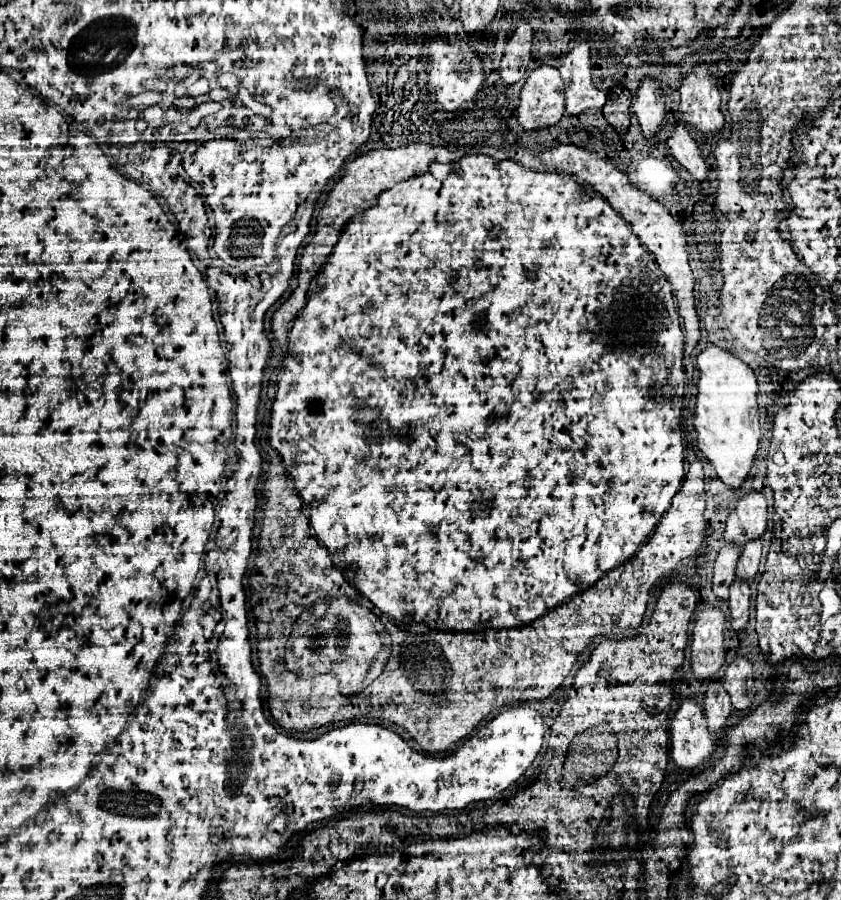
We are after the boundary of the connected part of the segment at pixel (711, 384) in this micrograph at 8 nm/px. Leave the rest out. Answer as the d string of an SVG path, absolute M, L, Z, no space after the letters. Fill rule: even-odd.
M708 345L698 355L698 367L700 381L694 407L698 449L712 463L718 479L722 479L730 489L740 489L740 485L748 477L760 441L756 375L742 359L716 345Z

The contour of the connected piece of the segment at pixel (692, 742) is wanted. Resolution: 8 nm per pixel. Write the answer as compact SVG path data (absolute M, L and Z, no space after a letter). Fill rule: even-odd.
M684 699L676 711L670 725L670 735L672 759L682 769L702 769L714 753L714 743L706 729L706 717L694 699Z

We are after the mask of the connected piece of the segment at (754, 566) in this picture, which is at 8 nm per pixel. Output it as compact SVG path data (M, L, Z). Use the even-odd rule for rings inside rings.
M750 541L750 545L746 545L746 549L742 549L742 555L740 555L738 567L736 567L736 577L740 581L752 583L752 579L758 573L760 553L762 553L762 543L760 541Z

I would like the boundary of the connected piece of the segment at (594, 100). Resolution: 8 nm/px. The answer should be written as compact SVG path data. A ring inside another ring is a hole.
M580 43L574 51L568 53L564 65L560 67L566 91L566 115L580 115L588 107L604 107L606 93L598 91L592 85L592 65L590 65L590 47Z

